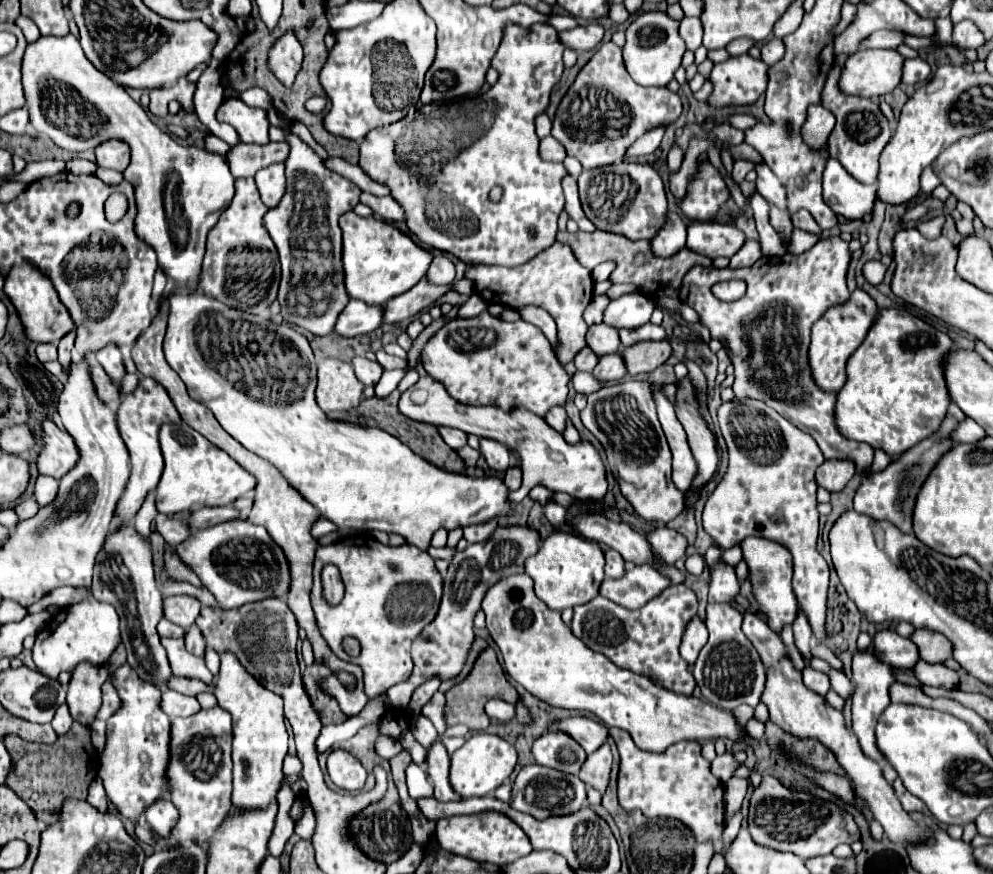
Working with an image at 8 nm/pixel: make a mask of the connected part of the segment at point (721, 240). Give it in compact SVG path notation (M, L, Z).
M696 222L688 226L688 246L698 254L706 254L708 258L718 256L734 256L742 244L746 242L746 234L732 224L720 222Z

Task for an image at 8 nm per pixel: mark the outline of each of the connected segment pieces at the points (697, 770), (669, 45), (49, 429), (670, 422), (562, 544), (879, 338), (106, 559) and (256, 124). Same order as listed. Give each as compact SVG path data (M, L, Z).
M620 728L610 730L612 738L616 740L618 752L620 752L620 774L618 774L618 800L624 810L640 810L644 816L654 818L654 816L666 816L666 818L678 818L680 822L686 822L698 838L698 842L704 840L714 840L716 852L722 850L722 830L724 830L724 786L723 783L710 772L710 762L702 758L700 754L700 744L698 742L676 742L666 748L666 752L648 752L640 750L630 734Z
M644 12L626 30L624 62L634 82L642 86L666 86L674 80L674 72L680 68L686 46L678 34L678 22L664 12Z
M46 420L46 428L42 428L42 442L44 448L38 456L38 470L40 474L62 478L70 468L74 468L74 462L78 460L78 450L74 446L74 440L64 430L56 428L54 422Z
M656 394L656 406L658 406L658 418L660 424L666 432L674 462L672 462L672 480L676 484L678 490L690 490L696 474L698 474L698 464L692 456L692 450L688 446L688 438L686 432L682 428L682 424L676 418L674 406L666 400L664 394Z
M554 530L540 546L540 550L526 560L526 574L530 574L530 578L534 580L534 590L536 596L550 608L550 610L558 610L562 612L564 608L574 608L578 604L586 604L592 598L598 596L598 588L604 580L604 550L600 548L598 542L586 540L582 536L578 536L576 532L562 532L562 530Z
M902 308L882 310L866 340L848 358L848 380L838 392L836 422L838 430L850 440L870 442L872 448L884 448L890 456L902 454L906 446L914 446L922 438L936 432L946 416L950 396L944 380L944 358L956 348L954 340Z
M120 524L114 532L110 532L96 556L92 594L102 602L110 602L120 616L128 614L128 632L122 632L122 642L128 652L128 664L142 680L158 686L160 690L168 690L172 670L156 630L158 622L164 618L164 612L162 592L158 590L154 578L150 538L140 536L132 524Z
M224 98L218 108L218 122L226 122L236 128L240 140L246 144L268 144L268 116L264 110L246 106L240 98Z

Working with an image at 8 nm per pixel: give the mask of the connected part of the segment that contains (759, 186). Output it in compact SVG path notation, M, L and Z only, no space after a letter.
M756 164L756 190L772 204L776 204L778 208L786 208L786 190L782 190L782 182L778 182L778 178L774 176L774 172L766 166L766 164Z

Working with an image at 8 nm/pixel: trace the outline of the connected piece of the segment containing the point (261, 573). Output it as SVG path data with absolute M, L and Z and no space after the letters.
M248 520L198 530L194 538L176 546L176 550L216 596L220 608L238 608L264 598L284 598L290 590L290 564L282 548L262 526L254 526Z

